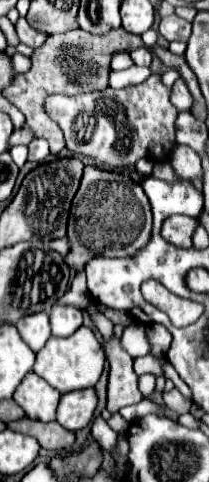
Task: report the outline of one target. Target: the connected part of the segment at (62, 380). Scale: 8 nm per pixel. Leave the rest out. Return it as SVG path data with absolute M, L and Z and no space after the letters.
M81 326L75 334L71 334L67 338L51 336L47 340L47 344L37 352L33 372L37 372L53 388L57 388L61 394L65 394L65 392L73 392L73 390L93 388L103 372L103 364L105 364L105 352L103 352L101 344L97 342L93 330L87 326Z

